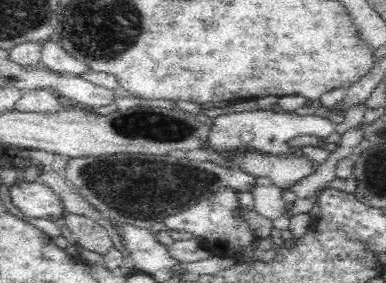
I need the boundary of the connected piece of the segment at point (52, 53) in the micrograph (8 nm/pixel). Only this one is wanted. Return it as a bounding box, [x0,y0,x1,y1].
[40,39,91,76]

